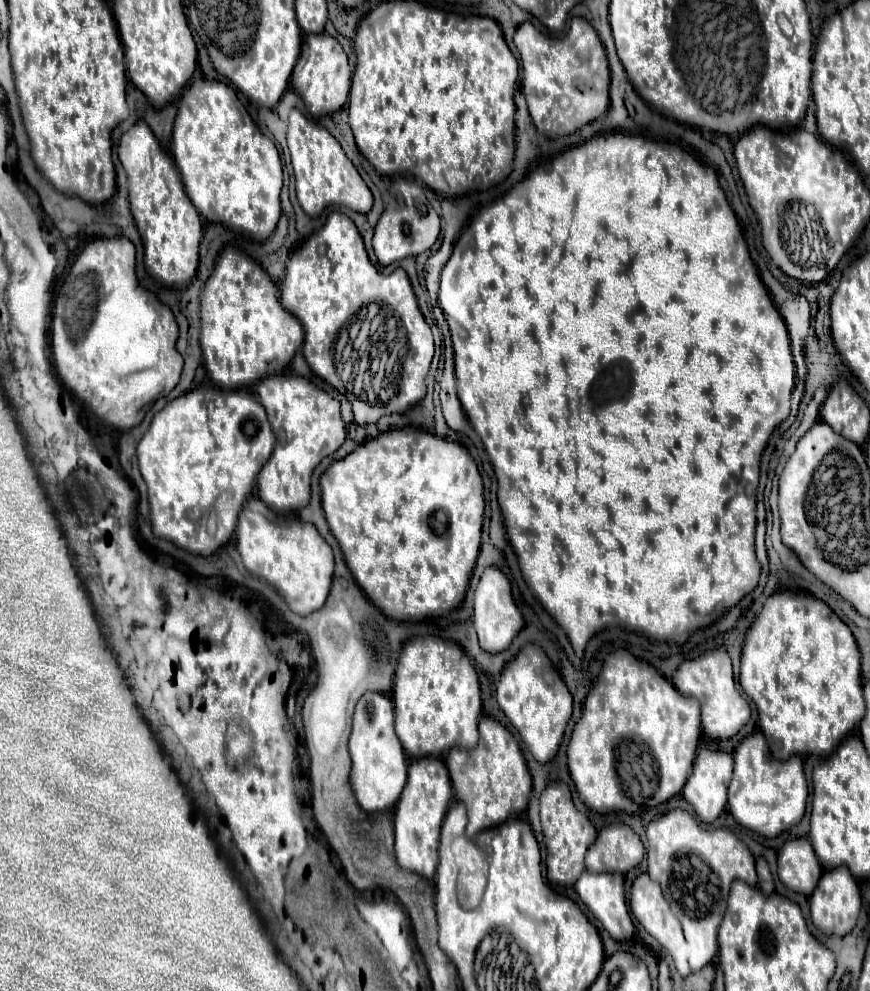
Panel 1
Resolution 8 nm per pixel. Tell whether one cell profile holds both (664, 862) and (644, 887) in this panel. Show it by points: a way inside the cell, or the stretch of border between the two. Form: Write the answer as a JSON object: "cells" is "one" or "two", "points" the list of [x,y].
{"cells":"two","points":[[647,873],[654,882],[658,882],[660,885],[662,894],[670,905],[670,910],[682,923],[686,940]]}

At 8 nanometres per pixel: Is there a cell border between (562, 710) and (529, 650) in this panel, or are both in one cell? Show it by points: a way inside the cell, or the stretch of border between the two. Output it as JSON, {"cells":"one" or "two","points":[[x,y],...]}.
{"cells":"one","points":[[560,696]]}

